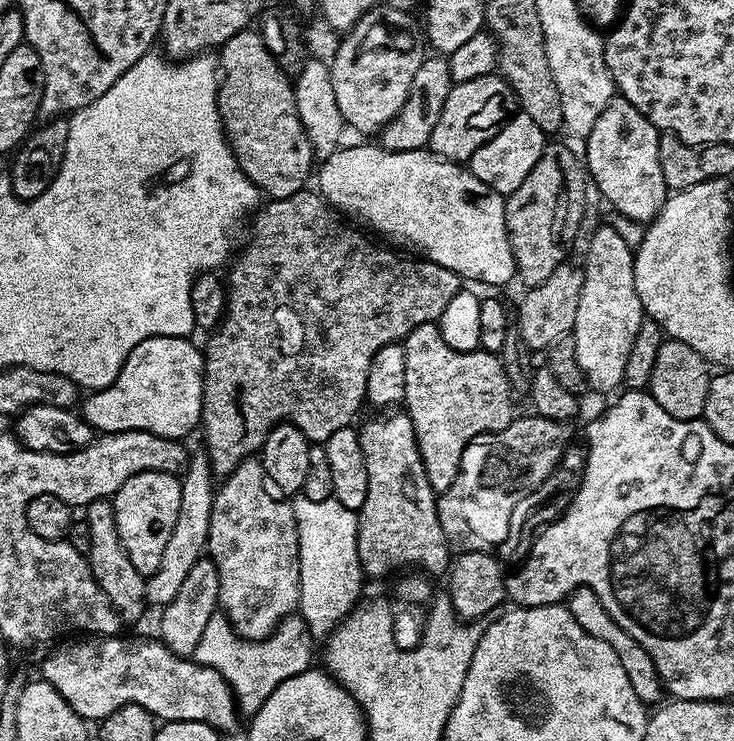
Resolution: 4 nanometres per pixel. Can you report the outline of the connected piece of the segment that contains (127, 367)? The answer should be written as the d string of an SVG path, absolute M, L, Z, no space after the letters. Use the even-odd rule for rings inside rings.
M155 336L138 342L126 358L118 378L108 388L85 395L82 400L82 415L93 430L100 434L146 430L167 440L183 441L187 432L197 431L204 410L204 354L186 336Z

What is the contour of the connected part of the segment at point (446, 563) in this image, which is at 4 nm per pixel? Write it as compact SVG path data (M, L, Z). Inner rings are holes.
M396 410L391 414L376 414L373 420L359 425L358 431L362 458L366 458L366 502L362 502L357 515L358 558L365 577L388 576L401 570L419 570L432 578L443 577L450 567L450 545L436 513L438 494L430 486L430 478L426 478L426 466L418 450L414 422L407 411Z

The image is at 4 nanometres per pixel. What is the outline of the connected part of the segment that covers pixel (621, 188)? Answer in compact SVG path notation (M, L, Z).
M623 98L609 102L598 122L594 122L594 130L586 137L586 172L591 183L593 180L597 190L612 203L613 210L628 220L650 222L668 201L670 190L660 165L660 137L656 127Z

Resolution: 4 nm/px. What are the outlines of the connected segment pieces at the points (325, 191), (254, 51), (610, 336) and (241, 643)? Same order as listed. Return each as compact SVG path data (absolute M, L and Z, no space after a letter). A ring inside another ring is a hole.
M356 144L353 148L340 146L319 165L318 191L337 213L345 217L357 216L374 231L421 248L427 259L438 266L446 266L446 270L454 270L465 281L504 284L516 276L516 263L504 217L505 197L490 190L490 186L483 184L467 167L442 160L431 151L388 152L372 144Z
M245 30L234 34L218 49L218 87L216 101L218 114L224 127L224 136L232 147L238 166L254 182L265 197L273 200L290 198L290 194L305 191L308 175L314 172L314 157L311 140L304 132L304 126L299 120L295 108L295 90L293 81L274 62L270 50L266 50L264 40L259 31Z
M600 228L588 240L588 257L582 261L584 281L582 282L582 298L578 298L578 318L570 335L576 342L578 366L582 366L584 377L588 380L588 388L597 388L600 392L608 392L611 388L619 389L624 383L626 358L630 358L630 346L634 346L634 338L638 334L638 326L646 313L638 298L638 290L634 286L634 248L624 241L624 236L616 228Z
M217 614L206 622L206 631L194 646L191 659L202 666L210 666L226 678L232 687L232 695L236 697L236 707L245 717L255 716L256 711L286 682L286 678L294 678L294 674L302 674L313 667L312 645L314 639L310 627L299 614L293 614L276 627L264 640L244 640L234 629L227 616Z

